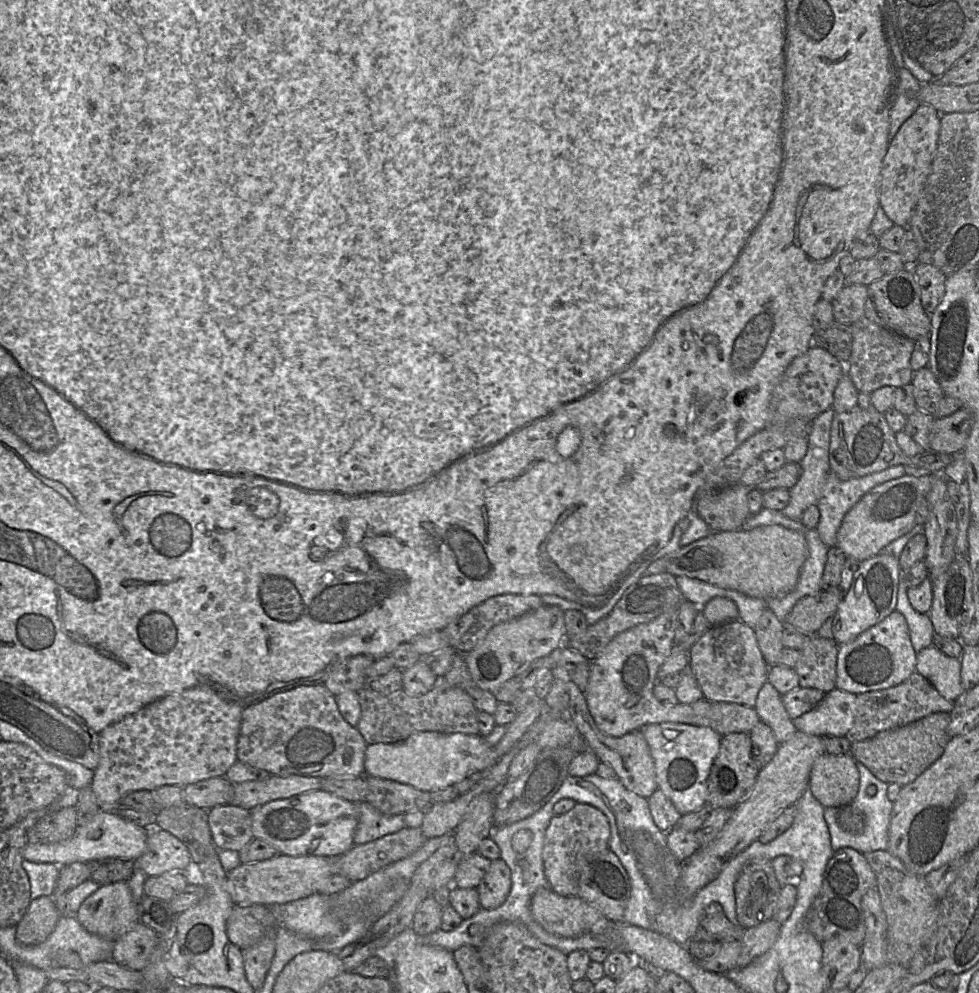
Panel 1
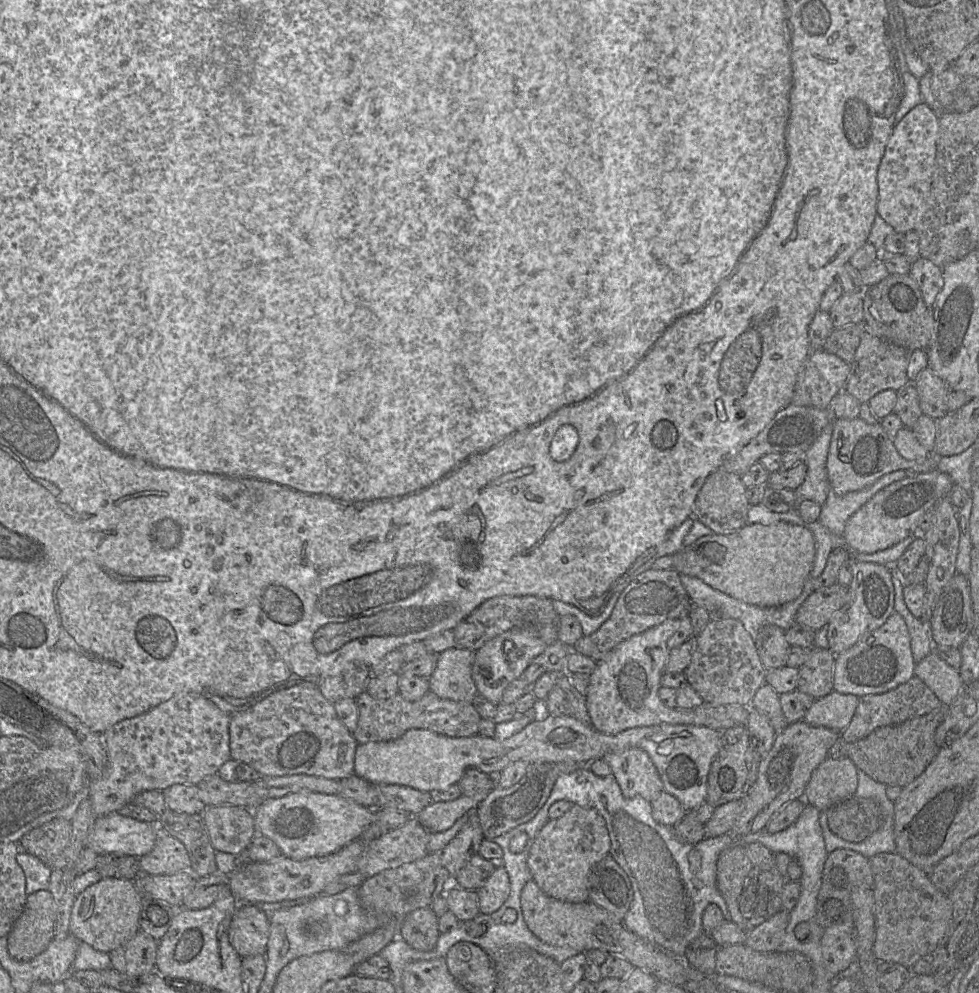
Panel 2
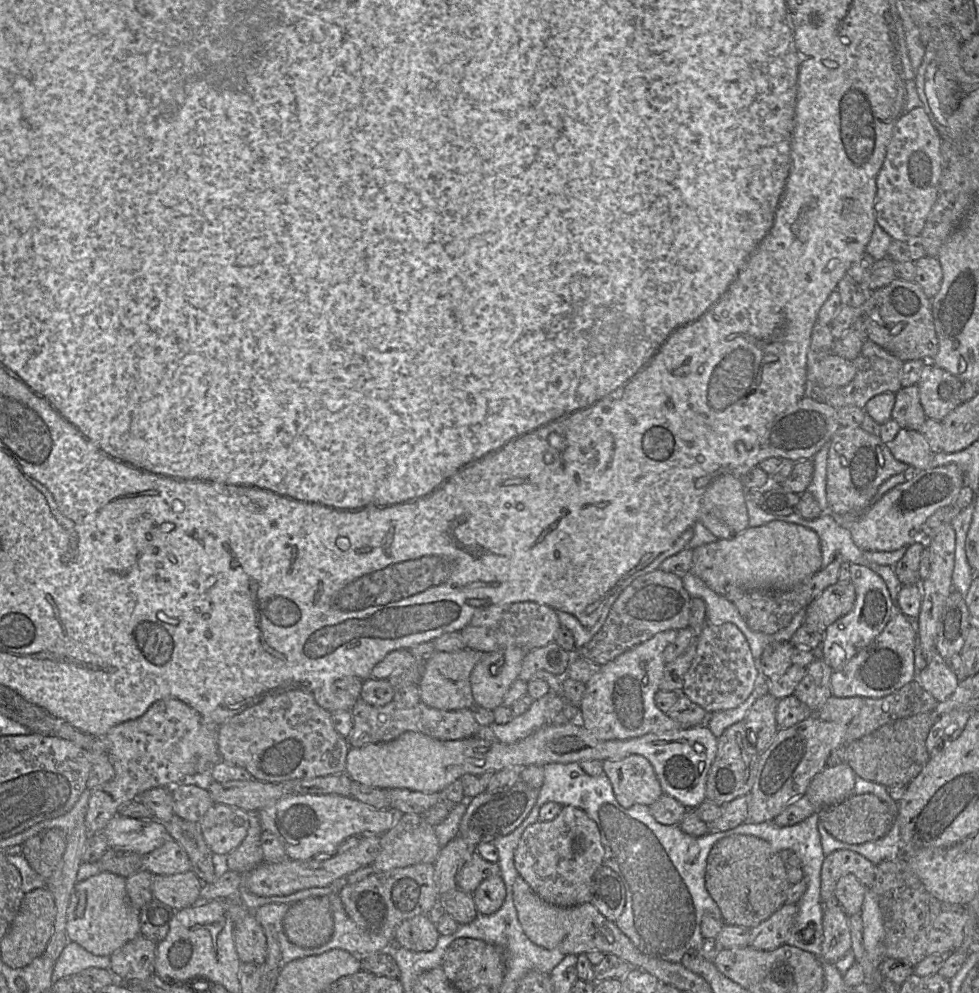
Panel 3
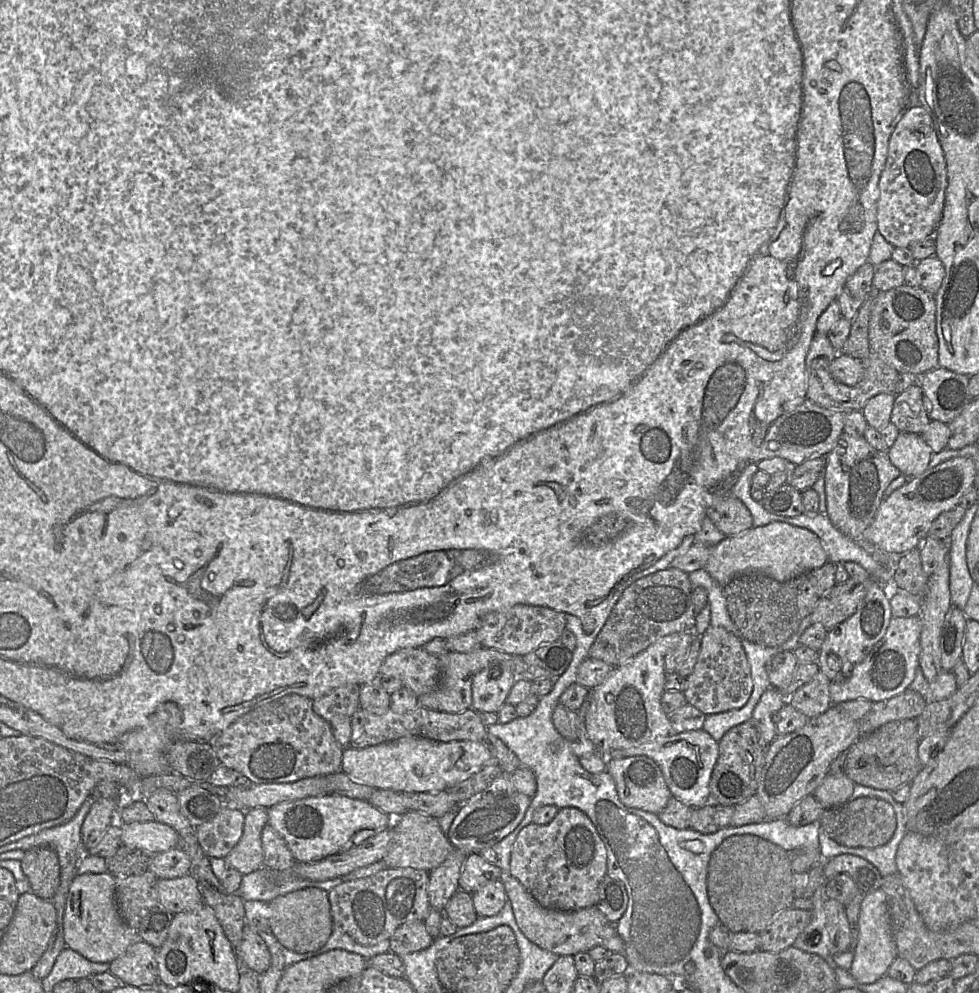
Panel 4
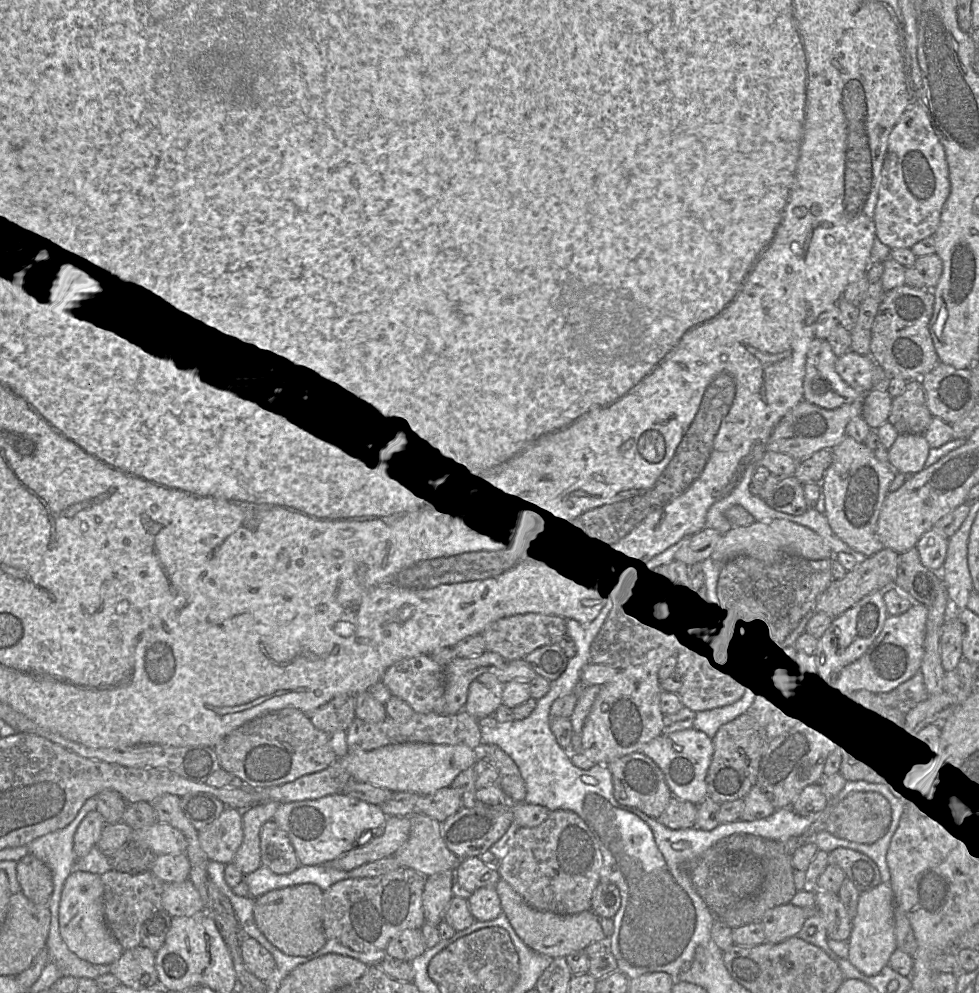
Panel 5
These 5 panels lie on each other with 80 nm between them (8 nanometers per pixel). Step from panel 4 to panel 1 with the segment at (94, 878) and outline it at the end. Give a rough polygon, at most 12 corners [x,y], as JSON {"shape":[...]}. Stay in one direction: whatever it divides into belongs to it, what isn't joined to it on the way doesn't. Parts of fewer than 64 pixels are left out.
{"shape":[[128,882],[103,885],[75,916],[116,940],[139,922]]}

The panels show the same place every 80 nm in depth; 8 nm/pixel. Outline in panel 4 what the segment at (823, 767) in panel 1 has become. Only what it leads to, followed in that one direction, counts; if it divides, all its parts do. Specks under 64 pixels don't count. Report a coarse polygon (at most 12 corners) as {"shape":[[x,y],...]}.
{"shape":[[827,774],[812,795],[824,809],[852,798],[855,783]]}

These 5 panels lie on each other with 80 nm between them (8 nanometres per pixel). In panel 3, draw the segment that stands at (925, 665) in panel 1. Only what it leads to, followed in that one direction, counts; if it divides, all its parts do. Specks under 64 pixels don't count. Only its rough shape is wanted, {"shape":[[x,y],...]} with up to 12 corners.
{"shape":[[940,658],[929,661],[917,680],[938,703],[960,683]]}

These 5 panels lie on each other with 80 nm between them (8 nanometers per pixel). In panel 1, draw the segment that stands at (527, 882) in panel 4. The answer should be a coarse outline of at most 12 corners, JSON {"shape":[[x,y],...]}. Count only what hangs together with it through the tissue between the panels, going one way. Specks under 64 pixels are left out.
{"shape":[[598,808],[554,815],[542,859],[548,887],[578,895],[587,855],[609,848]]}

